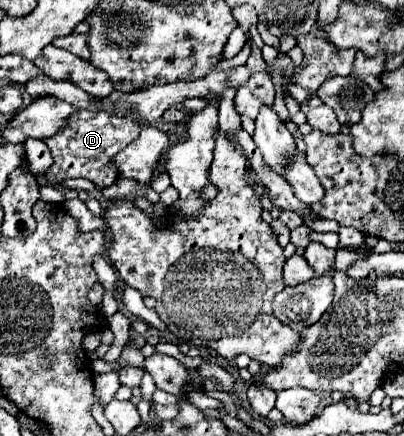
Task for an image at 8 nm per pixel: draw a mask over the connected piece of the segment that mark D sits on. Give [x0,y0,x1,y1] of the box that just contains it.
[43,110,141,188]

